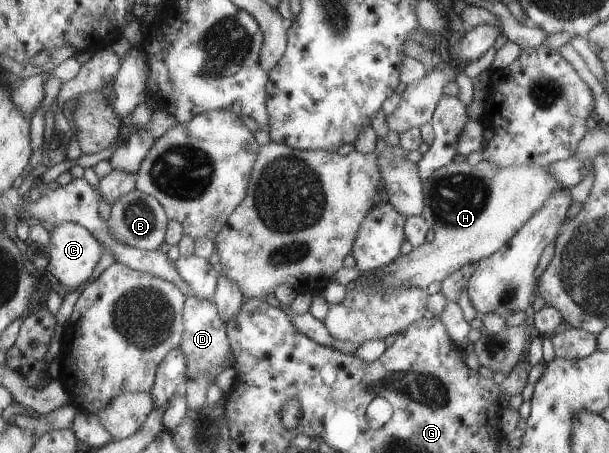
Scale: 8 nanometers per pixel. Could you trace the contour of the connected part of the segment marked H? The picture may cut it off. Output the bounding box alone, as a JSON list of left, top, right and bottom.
[382,161,562,288]

